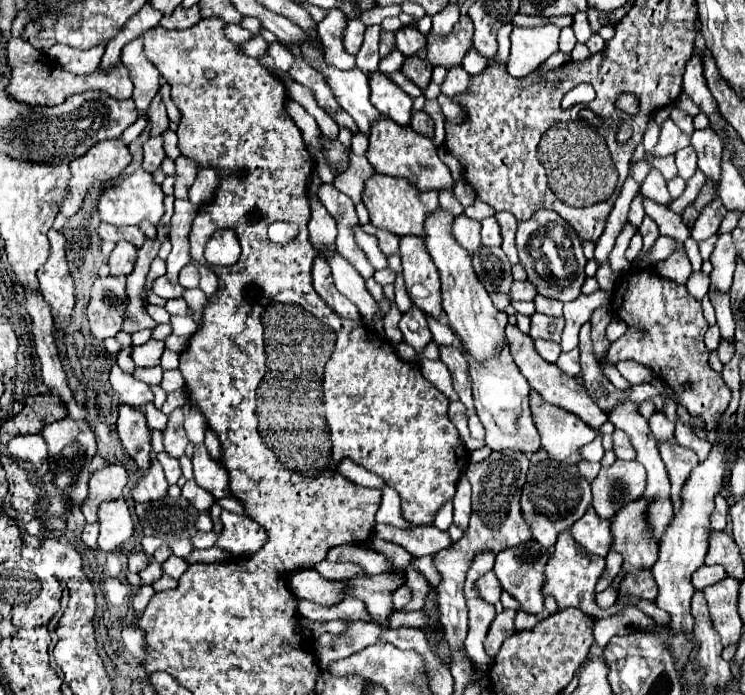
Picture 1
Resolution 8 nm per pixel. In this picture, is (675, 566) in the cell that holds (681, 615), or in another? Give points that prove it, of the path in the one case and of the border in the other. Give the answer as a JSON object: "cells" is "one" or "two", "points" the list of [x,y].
{"cells":"one","points":[[677,609]]}

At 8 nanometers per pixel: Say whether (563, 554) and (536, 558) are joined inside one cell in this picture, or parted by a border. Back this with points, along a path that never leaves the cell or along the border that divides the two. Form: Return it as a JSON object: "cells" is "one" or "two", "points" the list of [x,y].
{"cells":"two","points":[[545,596],[543,594],[543,588],[546,582],[545,568],[547,567],[547,562],[549,561],[551,551]]}

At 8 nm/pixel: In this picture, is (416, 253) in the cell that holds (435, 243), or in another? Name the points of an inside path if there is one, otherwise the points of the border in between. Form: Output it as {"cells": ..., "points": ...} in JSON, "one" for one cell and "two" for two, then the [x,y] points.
{"cells":"two","points":[[424,238],[426,249],[432,256],[434,265],[436,265],[439,271],[441,306],[443,310]]}

